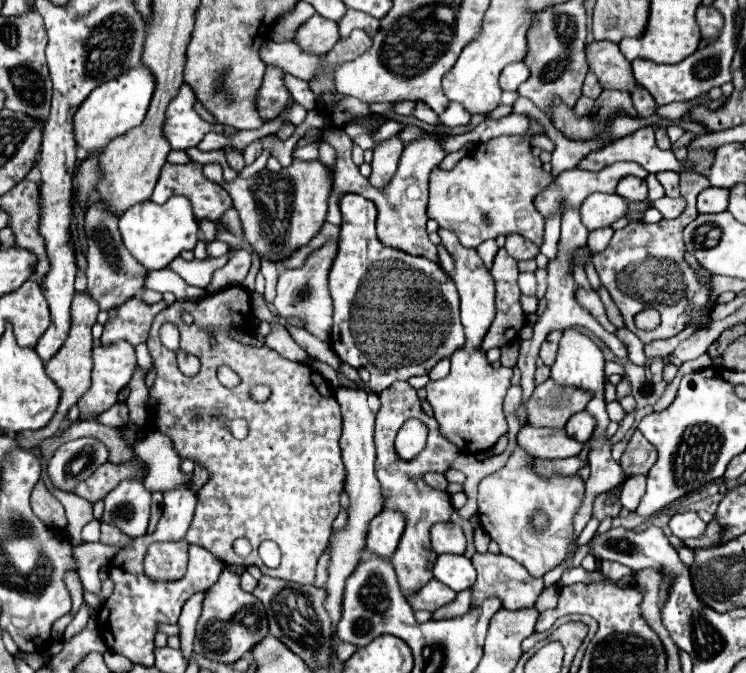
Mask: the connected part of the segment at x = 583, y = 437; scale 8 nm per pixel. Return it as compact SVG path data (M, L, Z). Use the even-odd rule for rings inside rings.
M578 412L566 422L564 430L570 438L574 438L578 442L588 442L588 438L594 430L594 418L588 412Z

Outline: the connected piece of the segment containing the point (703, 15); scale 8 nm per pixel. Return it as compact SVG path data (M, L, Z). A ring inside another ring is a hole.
M700 4L698 10L696 10L696 22L700 26L700 32L702 32L702 40L706 42L714 42L720 32L722 32L722 26L724 26L724 16L714 8L714 6L704 6Z

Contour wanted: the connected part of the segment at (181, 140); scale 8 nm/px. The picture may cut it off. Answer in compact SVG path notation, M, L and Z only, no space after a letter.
M182 84L178 96L170 102L166 110L166 126L164 136L168 138L174 150L186 150L190 146L198 146L198 142L208 134L216 132L226 138L236 136L238 130L226 124L210 124L206 122L194 108L196 92L190 84Z

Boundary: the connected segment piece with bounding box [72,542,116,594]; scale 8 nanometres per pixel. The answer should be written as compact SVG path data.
M90 542L90 544L80 544L72 548L72 558L76 560L78 566L78 576L82 580L84 590L88 592L100 592L102 582L98 578L98 568L108 564L112 560L112 556L116 554L114 546L104 546L100 542Z

